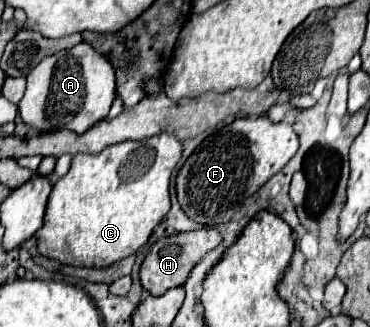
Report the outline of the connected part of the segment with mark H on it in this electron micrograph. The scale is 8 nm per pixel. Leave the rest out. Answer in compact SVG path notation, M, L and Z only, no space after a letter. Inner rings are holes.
M205 227L199 231L187 231L187 233L175 233L169 237L159 239L149 255L145 257L143 265L141 265L141 285L143 289L147 289L151 295L163 295L167 289L171 287L179 287L187 281L191 269L217 245L221 245L221 233L213 227Z

